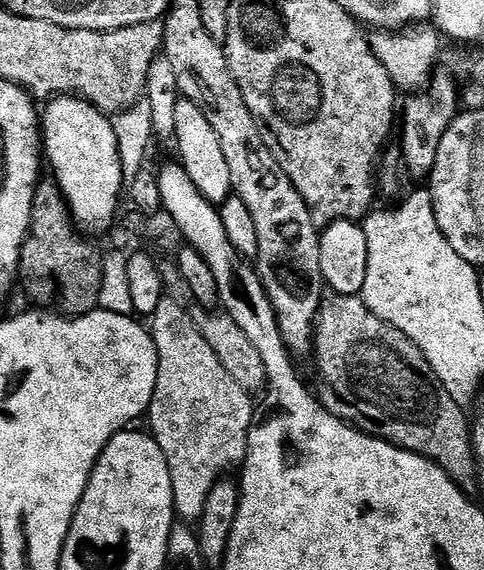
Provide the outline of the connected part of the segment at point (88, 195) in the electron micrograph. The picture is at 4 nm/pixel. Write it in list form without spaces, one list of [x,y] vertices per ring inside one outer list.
[[[57,97],[48,105],[51,106],[47,113],[45,109],[45,157],[51,160],[55,168],[53,180],[67,200],[71,217],[80,230],[88,234],[106,234],[116,224],[115,212],[119,209],[119,196],[125,193],[121,151],[117,151],[117,135],[112,118],[81,97]]]

